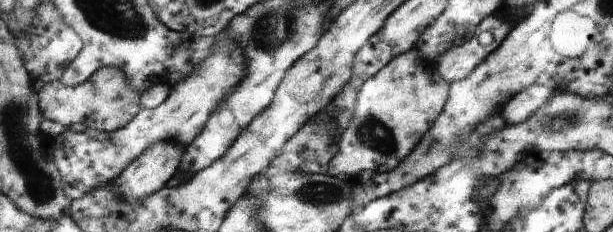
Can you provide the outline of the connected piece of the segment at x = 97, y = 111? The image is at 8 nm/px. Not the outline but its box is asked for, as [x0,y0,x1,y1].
[40,67,138,132]

